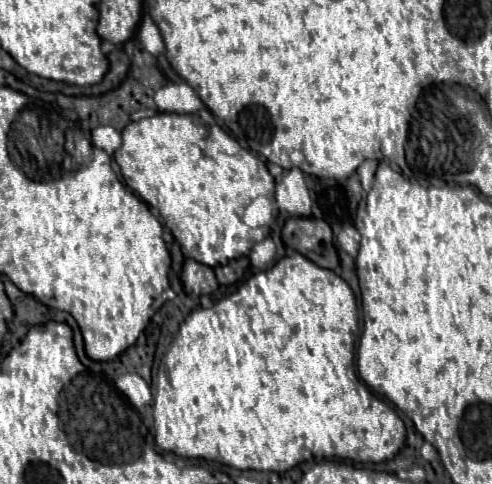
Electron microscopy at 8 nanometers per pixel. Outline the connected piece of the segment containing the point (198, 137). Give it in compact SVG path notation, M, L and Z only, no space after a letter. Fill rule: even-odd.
M206 108L194 114L160 112L138 122L130 122L122 130L122 146L114 152L114 160L120 166L126 186L132 188L148 206L160 212L164 224L182 246L182 252L200 264L214 268L226 264L232 258L248 256L252 246L269 234L274 216L266 226L250 228L242 222L242 214L246 206L258 196L266 196L274 202L275 180L268 168L264 172L264 162L244 150L232 136L228 136Z

